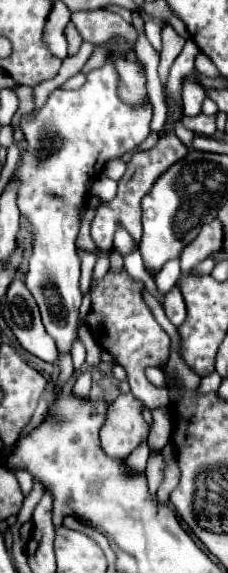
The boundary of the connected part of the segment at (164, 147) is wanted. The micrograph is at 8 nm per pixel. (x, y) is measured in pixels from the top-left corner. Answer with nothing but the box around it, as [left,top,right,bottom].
[90,134,188,250]

